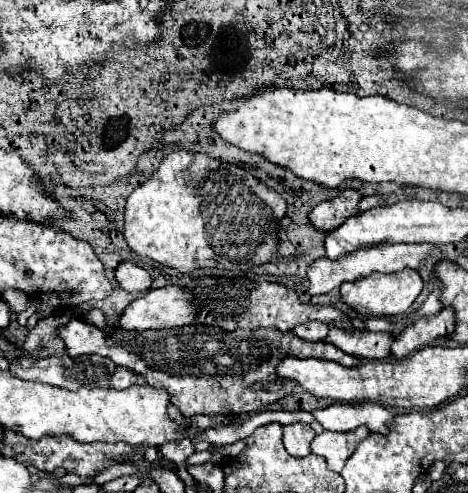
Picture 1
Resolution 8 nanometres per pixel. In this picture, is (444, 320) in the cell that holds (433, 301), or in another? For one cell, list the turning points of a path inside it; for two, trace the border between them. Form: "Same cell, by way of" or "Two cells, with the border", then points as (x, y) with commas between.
Two cells, with the border (416, 318), (423, 318), (426, 316), (431, 316), (432, 314), (437, 314), (440, 310), (442, 310), (444, 306)

